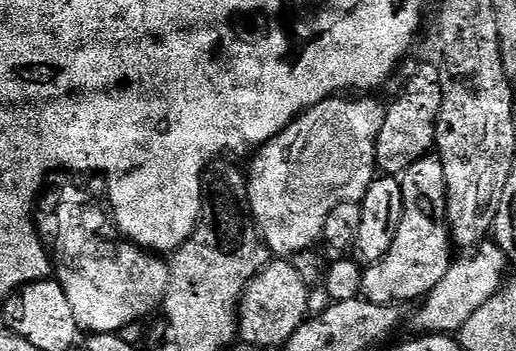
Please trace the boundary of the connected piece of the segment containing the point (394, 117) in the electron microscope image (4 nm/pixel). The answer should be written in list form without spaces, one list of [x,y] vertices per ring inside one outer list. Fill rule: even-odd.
[[[437,65],[422,66],[406,82],[402,95],[386,106],[384,124],[376,140],[375,167],[383,175],[401,176],[416,160],[427,157],[435,149],[436,128],[442,107],[442,85]]]

